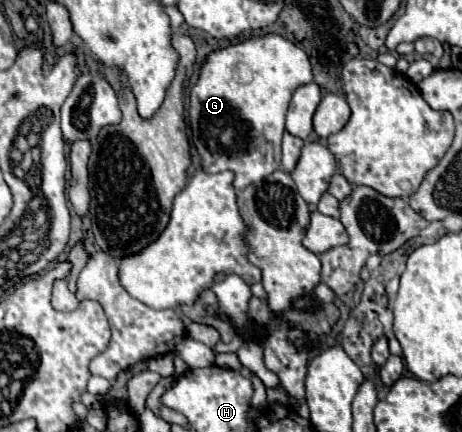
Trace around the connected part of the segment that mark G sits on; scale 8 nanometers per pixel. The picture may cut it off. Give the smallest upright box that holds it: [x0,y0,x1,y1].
[190,35,312,189]

